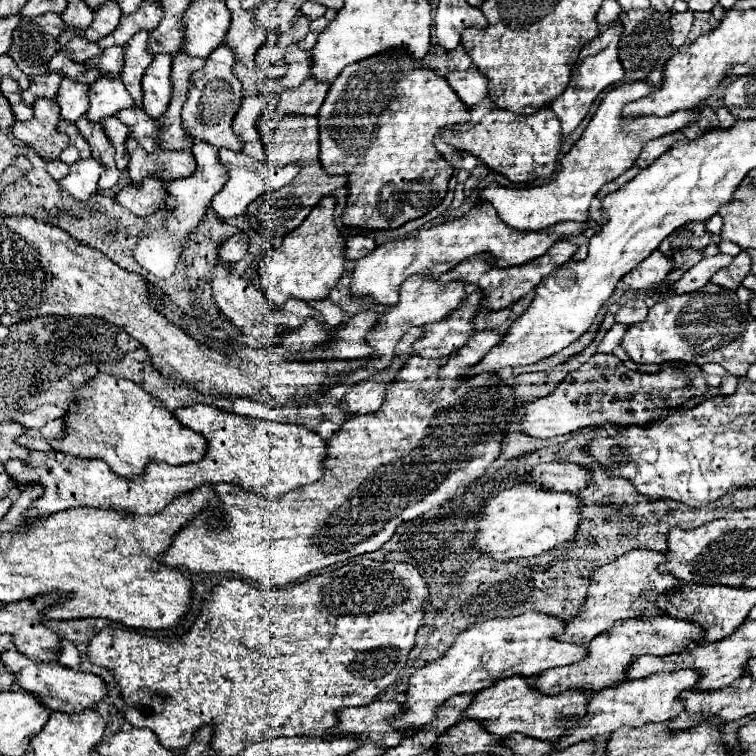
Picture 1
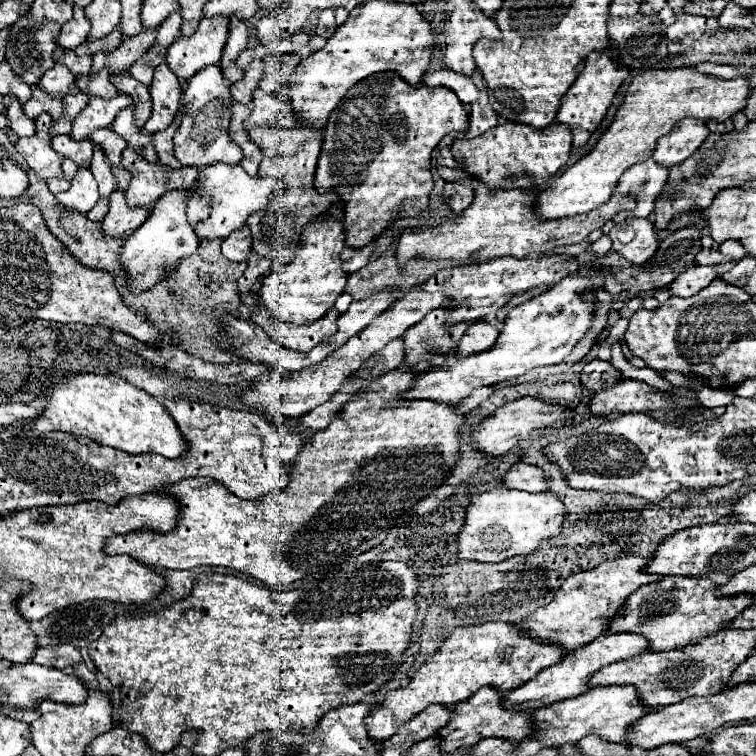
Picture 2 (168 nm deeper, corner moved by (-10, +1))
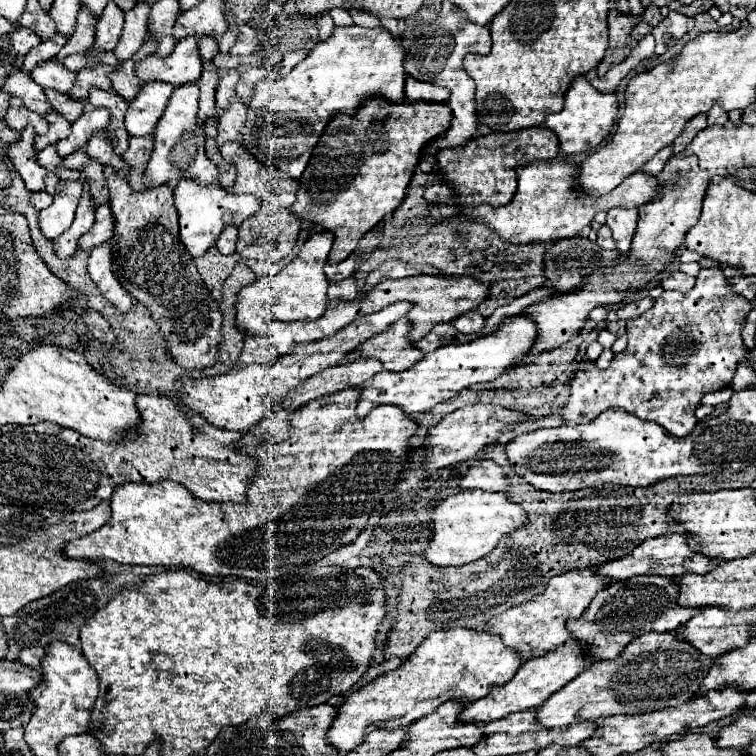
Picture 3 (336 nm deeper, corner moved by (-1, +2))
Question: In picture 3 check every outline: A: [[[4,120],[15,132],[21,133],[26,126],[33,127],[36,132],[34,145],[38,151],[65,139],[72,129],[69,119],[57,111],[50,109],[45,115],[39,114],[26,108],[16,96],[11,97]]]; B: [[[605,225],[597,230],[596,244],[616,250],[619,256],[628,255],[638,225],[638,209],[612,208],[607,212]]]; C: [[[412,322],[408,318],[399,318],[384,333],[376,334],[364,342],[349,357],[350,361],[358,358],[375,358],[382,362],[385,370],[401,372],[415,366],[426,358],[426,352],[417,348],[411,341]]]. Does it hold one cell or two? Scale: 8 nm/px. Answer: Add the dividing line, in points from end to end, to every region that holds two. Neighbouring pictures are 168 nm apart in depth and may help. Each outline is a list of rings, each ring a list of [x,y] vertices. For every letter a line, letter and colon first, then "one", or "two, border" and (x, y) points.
A: two, border (44, 115), (47, 122), (47, 131), (44, 134), (36, 135)
B: two, border (605, 225), (610, 229), (616, 249)
C: one

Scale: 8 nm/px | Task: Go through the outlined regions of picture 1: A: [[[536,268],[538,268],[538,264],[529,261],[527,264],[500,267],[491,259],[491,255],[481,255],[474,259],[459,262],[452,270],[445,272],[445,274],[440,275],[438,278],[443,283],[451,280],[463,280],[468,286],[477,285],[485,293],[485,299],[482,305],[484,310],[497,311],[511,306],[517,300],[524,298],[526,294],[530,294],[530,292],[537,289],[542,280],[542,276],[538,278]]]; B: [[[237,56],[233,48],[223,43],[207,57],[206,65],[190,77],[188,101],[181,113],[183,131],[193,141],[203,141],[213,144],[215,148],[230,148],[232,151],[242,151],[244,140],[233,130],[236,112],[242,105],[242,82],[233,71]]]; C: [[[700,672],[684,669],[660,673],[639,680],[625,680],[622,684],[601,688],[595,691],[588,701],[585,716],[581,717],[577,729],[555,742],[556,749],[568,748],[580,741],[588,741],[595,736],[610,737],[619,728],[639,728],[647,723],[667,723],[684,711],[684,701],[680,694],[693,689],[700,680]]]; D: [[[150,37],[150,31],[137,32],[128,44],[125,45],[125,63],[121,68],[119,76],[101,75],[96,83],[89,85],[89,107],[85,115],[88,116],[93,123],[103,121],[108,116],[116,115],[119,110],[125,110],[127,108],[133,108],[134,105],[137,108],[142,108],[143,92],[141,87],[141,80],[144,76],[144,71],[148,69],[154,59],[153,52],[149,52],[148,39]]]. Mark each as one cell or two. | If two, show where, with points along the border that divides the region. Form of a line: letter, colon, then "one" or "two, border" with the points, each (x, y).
A: one
B: one
C: one
D: two, border (119, 75), (127, 90), (135, 104)

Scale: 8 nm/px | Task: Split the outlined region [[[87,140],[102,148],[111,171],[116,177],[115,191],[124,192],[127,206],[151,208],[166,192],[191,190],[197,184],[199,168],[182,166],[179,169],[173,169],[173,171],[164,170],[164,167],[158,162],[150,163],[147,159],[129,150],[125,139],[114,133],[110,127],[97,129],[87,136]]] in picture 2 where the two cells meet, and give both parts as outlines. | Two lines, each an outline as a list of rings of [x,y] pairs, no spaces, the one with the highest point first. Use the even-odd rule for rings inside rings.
[[[103,127],[87,136],[87,140],[91,144],[102,148],[106,160],[110,164],[111,171],[116,177],[115,191],[125,192],[131,181],[130,173],[125,171],[121,165],[122,152],[127,149],[125,139],[122,139],[121,135],[114,133],[110,127]]]
[[[129,148],[122,152],[121,165],[131,176],[124,192],[130,207],[151,208],[168,191],[191,190],[196,186],[199,174],[199,168],[194,167],[164,170],[158,162],[150,163]]]

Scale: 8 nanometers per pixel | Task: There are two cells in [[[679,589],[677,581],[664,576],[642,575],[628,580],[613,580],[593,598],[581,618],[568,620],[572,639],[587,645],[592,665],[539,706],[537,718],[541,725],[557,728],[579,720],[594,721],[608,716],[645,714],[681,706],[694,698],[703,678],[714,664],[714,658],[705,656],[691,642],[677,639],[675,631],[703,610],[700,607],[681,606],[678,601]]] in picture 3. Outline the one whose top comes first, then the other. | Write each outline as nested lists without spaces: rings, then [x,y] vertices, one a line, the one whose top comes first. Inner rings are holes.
[[[642,575],[628,580],[611,581],[593,598],[581,618],[568,620],[572,639],[581,641],[589,648],[592,661],[613,660],[637,637],[655,632],[672,632],[688,624],[703,608],[681,606],[678,582],[672,578]]]
[[[650,631],[637,637],[623,652],[613,660],[595,660],[589,669],[570,680],[570,682],[552,694],[544,705],[539,706],[537,718],[545,728],[567,726],[573,721],[594,721],[601,717],[616,715],[639,715],[664,708],[681,706],[694,698],[701,682],[714,664],[714,658],[705,656],[691,642],[677,639],[676,633]]]

